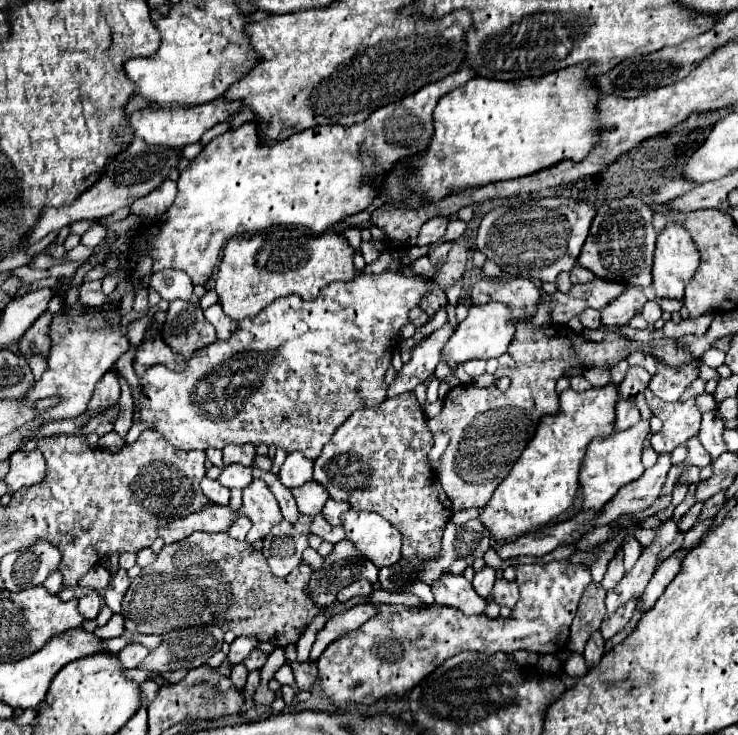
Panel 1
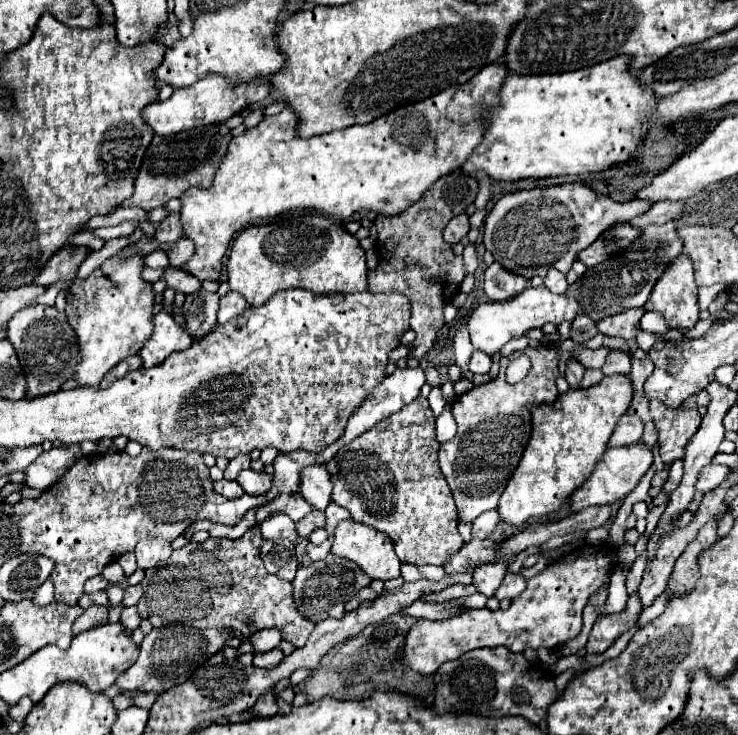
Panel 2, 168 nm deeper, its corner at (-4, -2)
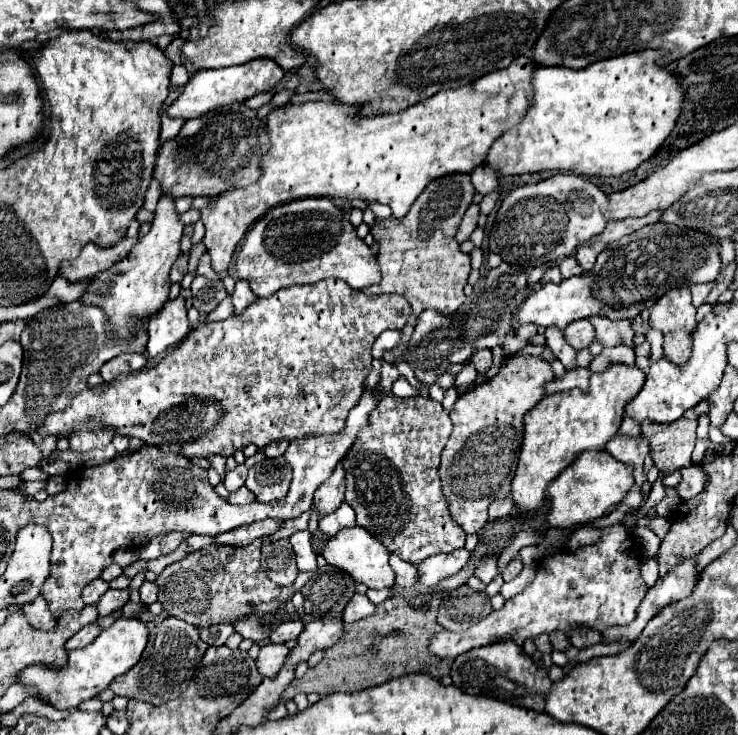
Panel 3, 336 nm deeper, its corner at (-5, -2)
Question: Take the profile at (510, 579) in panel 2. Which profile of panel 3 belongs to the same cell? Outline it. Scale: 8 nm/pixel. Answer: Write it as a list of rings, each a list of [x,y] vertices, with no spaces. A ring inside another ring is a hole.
[[[514,558],[514,560],[502,570],[502,578],[504,578],[504,582],[514,580],[514,578],[520,574],[520,570],[522,570],[522,562],[520,562],[518,558]]]

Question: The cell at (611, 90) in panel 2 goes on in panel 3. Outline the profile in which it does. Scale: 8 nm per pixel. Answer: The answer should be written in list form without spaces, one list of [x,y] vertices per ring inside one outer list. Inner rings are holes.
[[[640,50],[582,70],[536,68],[532,74],[532,106],[514,128],[490,146],[486,166],[498,176],[542,170],[620,176],[634,170],[658,152],[672,132],[684,100],[672,72],[656,66],[656,56],[660,52]]]

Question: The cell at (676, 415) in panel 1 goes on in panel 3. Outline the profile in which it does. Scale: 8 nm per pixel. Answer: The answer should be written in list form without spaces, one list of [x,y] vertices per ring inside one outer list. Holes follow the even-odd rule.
[[[680,418],[672,424],[656,424],[650,420],[642,422],[642,434],[648,438],[654,464],[666,474],[676,468],[690,466],[692,450],[696,444],[696,420]]]

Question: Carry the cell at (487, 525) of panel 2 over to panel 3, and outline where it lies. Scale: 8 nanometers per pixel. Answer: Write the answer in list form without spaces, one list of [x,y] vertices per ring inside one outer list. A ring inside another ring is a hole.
[[[510,496],[502,500],[495,500],[490,504],[488,508],[488,520],[494,520],[494,518],[500,518],[500,516],[506,516],[512,508],[514,508],[514,501]]]

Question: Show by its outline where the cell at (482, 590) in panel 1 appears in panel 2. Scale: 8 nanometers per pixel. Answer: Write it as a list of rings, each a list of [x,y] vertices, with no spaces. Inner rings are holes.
[[[499,562],[499,564],[483,564],[483,566],[475,568],[473,586],[477,588],[477,592],[491,598],[495,594],[495,590],[499,588],[499,584],[503,582],[503,576],[507,573],[509,565],[507,562]]]

